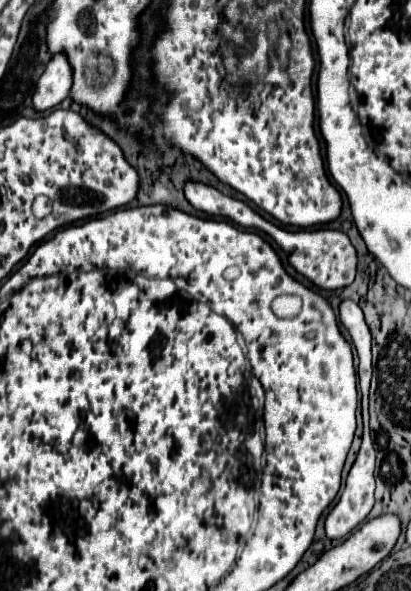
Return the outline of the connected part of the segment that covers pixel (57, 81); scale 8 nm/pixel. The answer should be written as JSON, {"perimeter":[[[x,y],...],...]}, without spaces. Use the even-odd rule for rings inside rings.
{"perimeter":[[[56,54],[50,64],[46,66],[44,74],[36,82],[34,94],[32,94],[32,106],[36,112],[46,112],[54,106],[58,106],[72,86],[72,70],[66,58],[62,54]]]}

